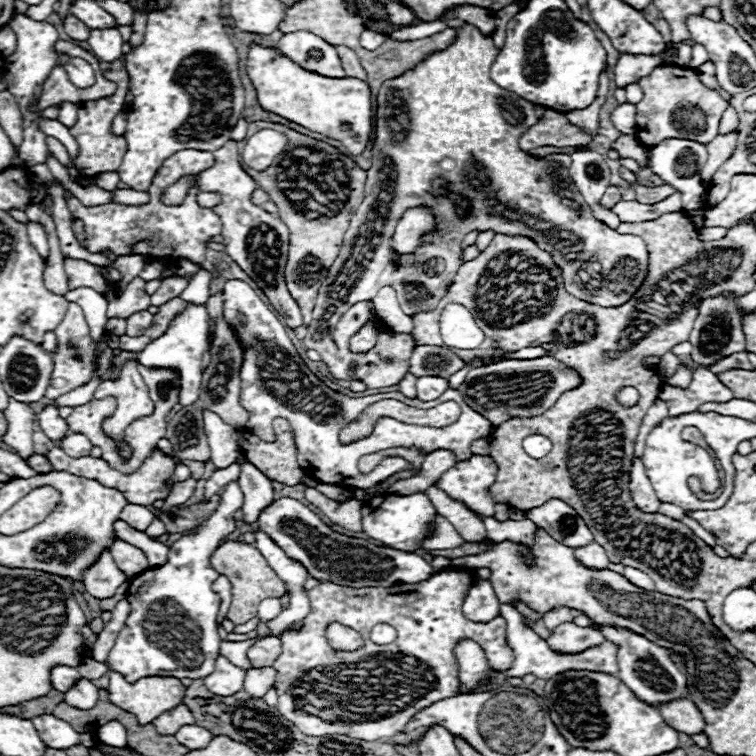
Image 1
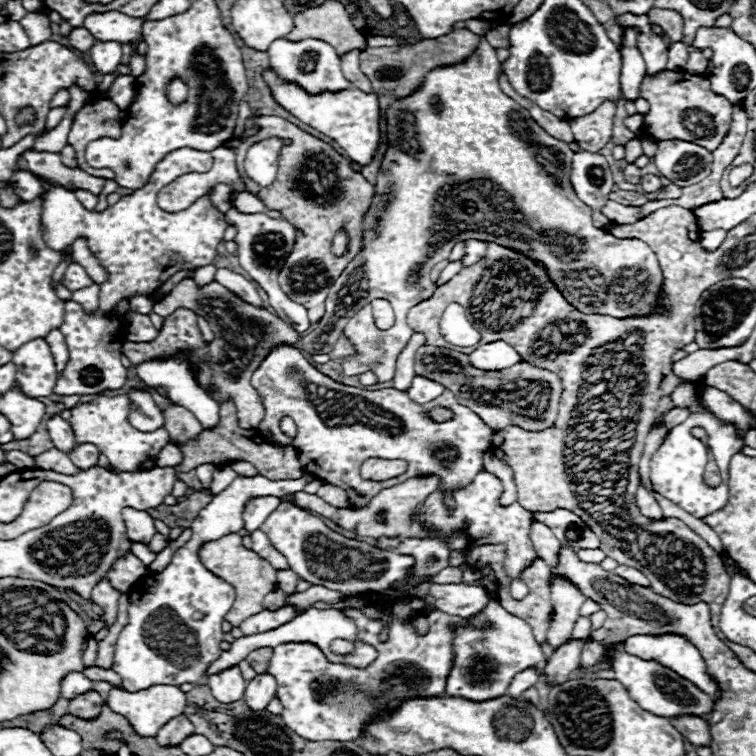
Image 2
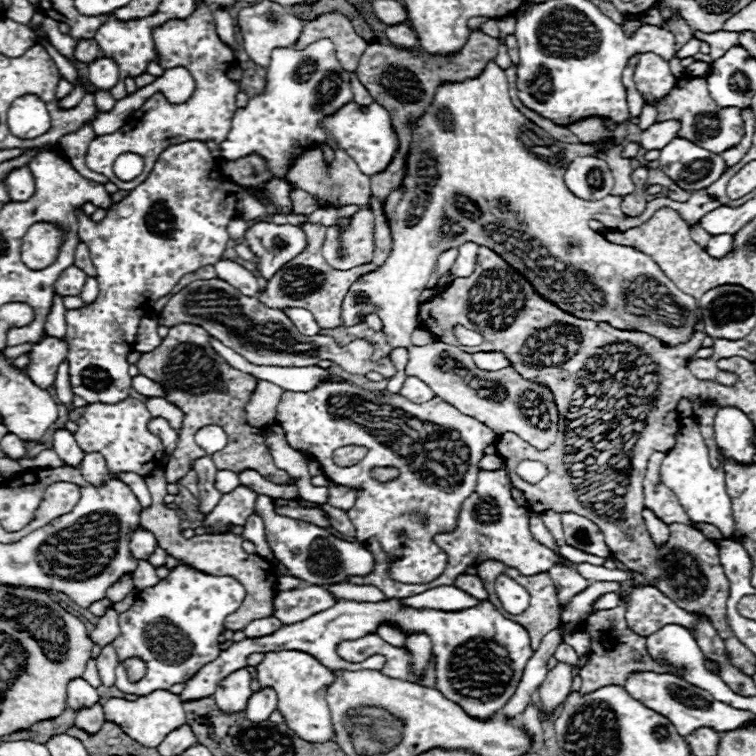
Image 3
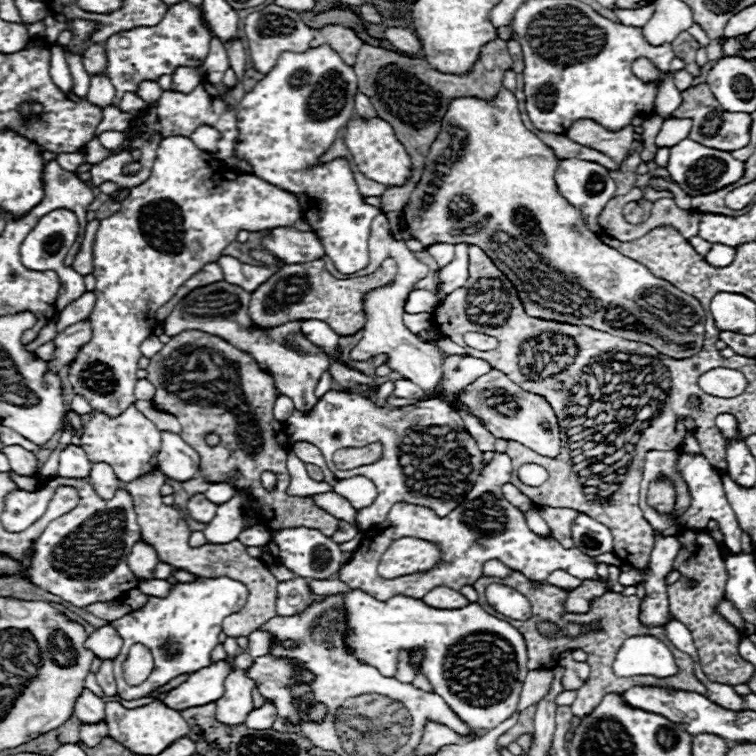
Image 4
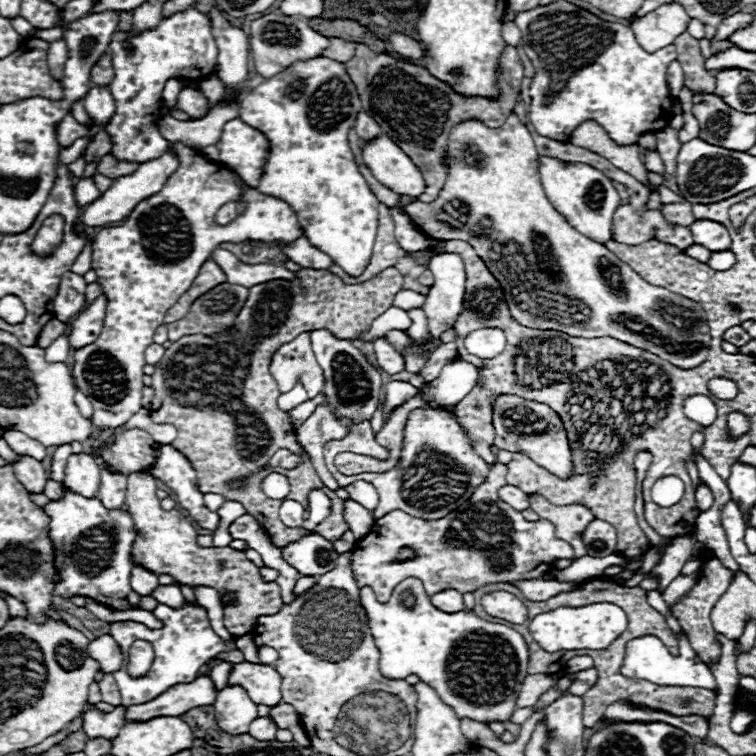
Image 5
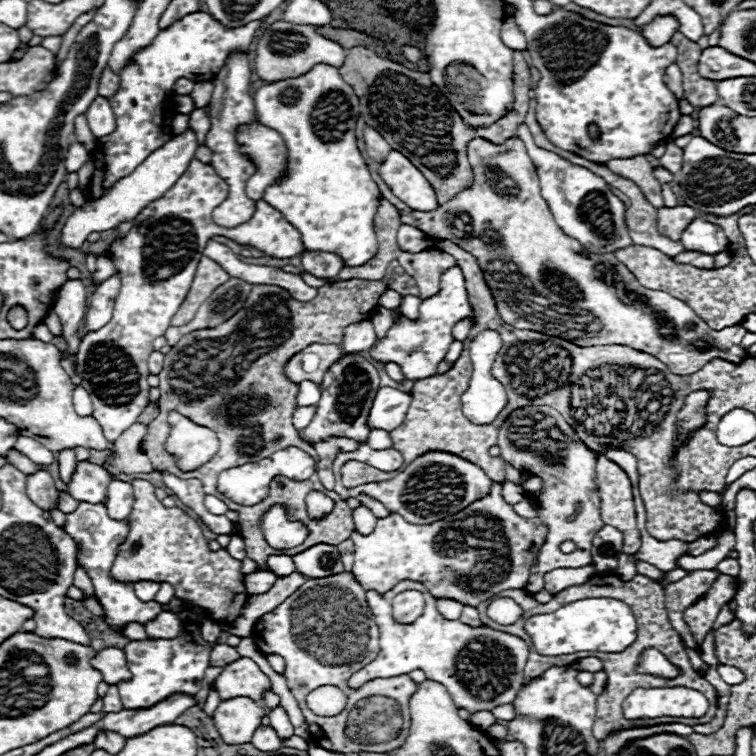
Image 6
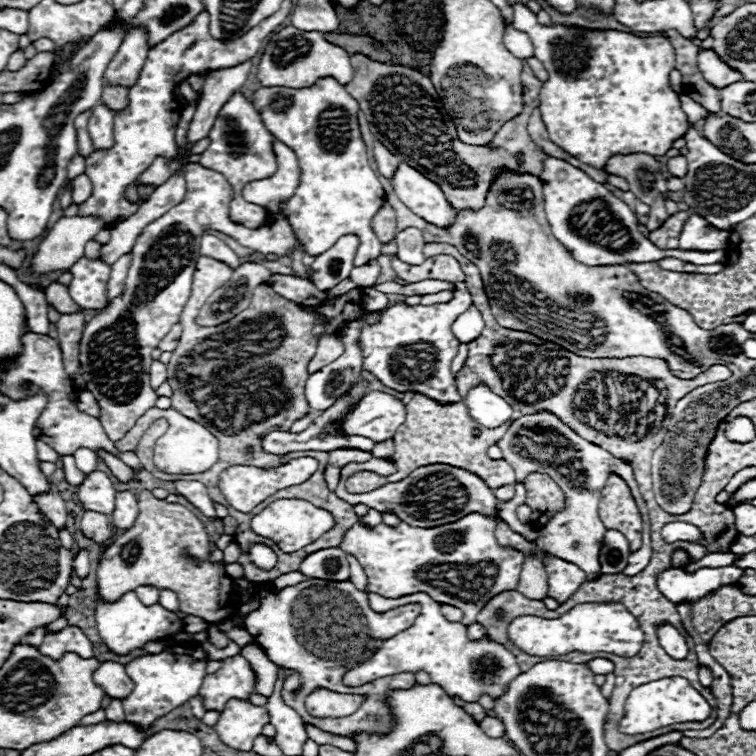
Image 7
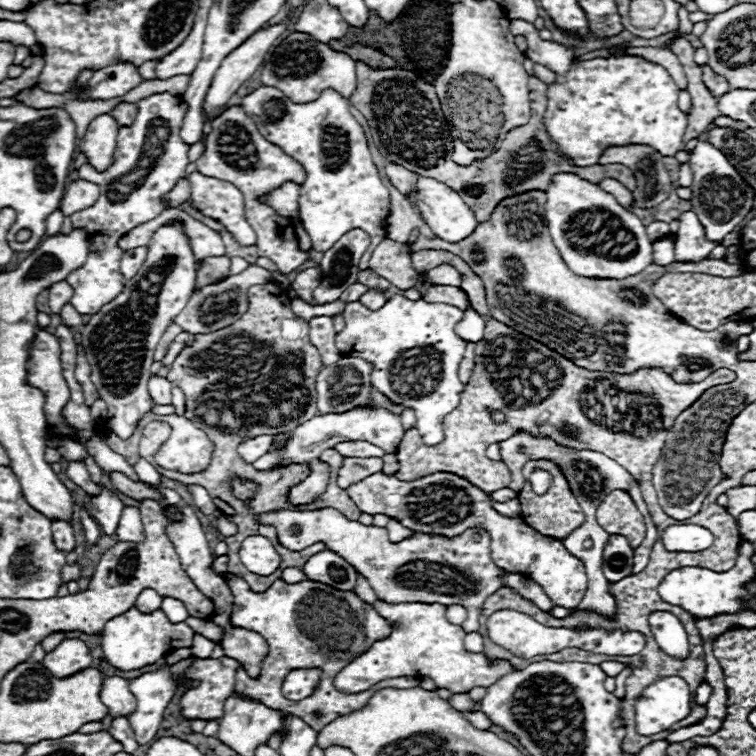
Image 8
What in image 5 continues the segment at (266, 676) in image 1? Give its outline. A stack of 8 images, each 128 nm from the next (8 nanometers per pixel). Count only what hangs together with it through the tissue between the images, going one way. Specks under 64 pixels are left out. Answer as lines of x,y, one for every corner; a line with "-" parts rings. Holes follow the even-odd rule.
258,716
256,720
250,722
248,734
254,736
256,740
274,740
276,738
276,724
270,720
270,716

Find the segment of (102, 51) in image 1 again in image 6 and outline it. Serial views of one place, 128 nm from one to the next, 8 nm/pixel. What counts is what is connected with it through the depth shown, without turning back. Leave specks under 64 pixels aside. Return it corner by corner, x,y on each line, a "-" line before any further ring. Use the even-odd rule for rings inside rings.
104,96
94,98
94,102
86,110
86,118
88,118
88,126
96,138
108,136
116,128
116,116
112,112
108,98
104,98

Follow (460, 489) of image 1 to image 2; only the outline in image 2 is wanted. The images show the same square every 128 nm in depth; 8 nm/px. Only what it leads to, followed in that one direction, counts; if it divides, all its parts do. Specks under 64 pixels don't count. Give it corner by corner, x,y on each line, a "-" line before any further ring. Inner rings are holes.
482,470
482,472
476,474
476,478
466,488
454,492
456,508
452,512
446,512
446,506
444,506
444,490
438,488
424,502
422,514
424,514
424,522
426,524
440,528
444,534
450,532
450,530
462,530
462,522
468,522
470,528
468,528
466,536
468,536
470,544
476,544
476,546
480,546
480,544
498,544
498,542
506,544
508,558
504,562
504,568
506,568
508,576
512,579
510,593
513,589
516,590
516,592
512,592
512,596
520,600
520,598
526,596
528,588
526,588
524,582
522,582
522,588
520,588
520,584
514,584
515,580
520,580
520,576
518,579
513,579
512,576
518,576
526,566
530,566
530,562
534,558
538,558
538,554
534,552
534,548
530,544
530,538
528,538
528,530
530,530
530,524
532,524
532,512
524,510
520,504
512,504
512,506
502,508
498,504
498,498
500,498
502,490
504,490
502,488
502,480
498,476

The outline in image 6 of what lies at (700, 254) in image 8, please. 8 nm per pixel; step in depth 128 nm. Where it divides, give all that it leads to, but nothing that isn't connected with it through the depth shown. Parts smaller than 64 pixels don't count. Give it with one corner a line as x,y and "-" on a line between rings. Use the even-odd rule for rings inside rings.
696,218
694,222
690,222
680,240
682,244
686,244
686,250
698,250
704,254
718,254
728,250
728,238
724,230
716,224
706,222
704,218

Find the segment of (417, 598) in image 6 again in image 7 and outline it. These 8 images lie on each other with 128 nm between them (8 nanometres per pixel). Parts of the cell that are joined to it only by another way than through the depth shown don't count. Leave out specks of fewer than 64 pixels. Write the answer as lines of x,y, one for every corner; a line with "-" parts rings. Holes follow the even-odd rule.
244,578
234,580
238,584
240,594
252,598
254,594
262,596
262,606
254,612
250,612
244,620
246,630
254,636
258,646
266,652
266,656
276,664
290,670
296,670
296,674
290,674
284,682
284,696
286,704
294,708
304,722
314,724
316,728
352,738
356,732
368,732
366,730
366,714
374,714
374,710
390,710
386,706
386,696
390,690
408,690
416,684
414,674
398,674
388,678
388,682
370,682
360,688
348,688
342,682
342,676
352,670
354,666
362,664
362,660
368,660
372,652
376,652
378,644
382,644
380,638
390,638
402,630
406,630
410,624
414,624
416,616
420,614
420,604
406,604
388,610
388,614
378,614
368,606
368,598
364,590
358,590
350,580
346,582
332,582
332,580
320,580
320,578
308,578
302,584
284,588
280,594
272,594
268,584
254,586
252,592
248,590
248,582
-
306,588
306,604
292,606
292,602
298,598
298,594
-
316,688
328,688
334,692
344,694
362,694
366,700
360,704
360,708
346,718
316,718
304,712
302,700

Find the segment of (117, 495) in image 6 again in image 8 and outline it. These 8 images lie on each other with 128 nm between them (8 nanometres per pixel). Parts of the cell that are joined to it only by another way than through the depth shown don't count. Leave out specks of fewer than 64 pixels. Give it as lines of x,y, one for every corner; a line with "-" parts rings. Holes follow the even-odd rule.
124,506
116,534
120,540
134,540
134,542
144,540
144,526
142,526
140,512
136,506

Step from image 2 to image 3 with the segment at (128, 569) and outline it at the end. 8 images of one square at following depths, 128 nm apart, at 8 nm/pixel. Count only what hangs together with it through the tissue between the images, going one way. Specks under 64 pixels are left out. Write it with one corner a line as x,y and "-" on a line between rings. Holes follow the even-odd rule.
124,574
116,584
112,584
112,588
108,588
106,598
108,598
110,602
120,602
120,600
124,600
132,590
134,590
134,586
132,586
132,574

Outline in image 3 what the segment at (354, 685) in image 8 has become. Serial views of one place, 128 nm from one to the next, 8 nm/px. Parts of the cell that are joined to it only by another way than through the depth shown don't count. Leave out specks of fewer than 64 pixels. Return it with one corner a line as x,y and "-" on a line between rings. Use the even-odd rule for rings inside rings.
390,598
384,602
352,602
352,600
338,600
328,610
322,610
302,622
284,624
280,630
260,636
260,638
246,638
234,642
230,648
222,650
218,660
206,664
198,676
192,676
186,682
184,692
180,694
182,700
200,700
212,696
230,672
246,666
246,658
254,652
276,652
282,648
298,648
302,652
310,652
314,658
322,660
330,670
380,670
386,662
384,656
374,654
364,662
346,662
338,658
336,644
342,640
356,640
366,634
374,634
376,626
382,622
390,622
400,626
406,634
410,632
426,632
432,640
432,652
436,662
436,690
440,690
446,698
454,700
470,716
486,718
500,712
508,698
514,694
518,686
518,678
522,678
526,662
532,658
534,650
530,648
530,636
524,626
512,622
500,614
488,600
480,602
474,608
462,612
442,612
442,610
414,610
400,606
398,600

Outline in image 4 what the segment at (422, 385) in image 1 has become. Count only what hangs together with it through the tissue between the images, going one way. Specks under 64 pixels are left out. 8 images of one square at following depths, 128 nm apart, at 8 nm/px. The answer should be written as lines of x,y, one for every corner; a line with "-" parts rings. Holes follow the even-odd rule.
396,380
394,382
396,388
394,388
394,394
392,396
398,396
398,398
410,398
410,400
424,400
424,390
420,386
416,386
414,382
410,380

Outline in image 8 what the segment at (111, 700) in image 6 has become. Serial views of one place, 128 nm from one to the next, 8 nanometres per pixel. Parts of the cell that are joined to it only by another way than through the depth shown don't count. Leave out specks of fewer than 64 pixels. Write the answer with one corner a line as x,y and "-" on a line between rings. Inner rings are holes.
114,716
112,718
110,734
118,736
118,740
122,740
124,752
134,752
138,748
138,742
134,740
134,732
132,732
132,728
130,728
130,724
128,724
128,720
124,716

